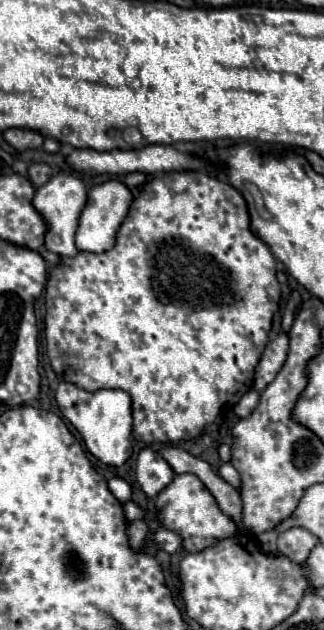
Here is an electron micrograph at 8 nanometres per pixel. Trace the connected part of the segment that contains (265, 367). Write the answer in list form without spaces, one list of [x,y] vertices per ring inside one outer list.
[[[280,331],[280,335],[270,341],[264,349],[262,361],[258,363],[256,369],[256,379],[254,379],[254,389],[260,393],[266,389],[266,385],[270,385],[276,377],[276,373],[282,369],[284,361],[288,355],[288,335],[284,331]]]

